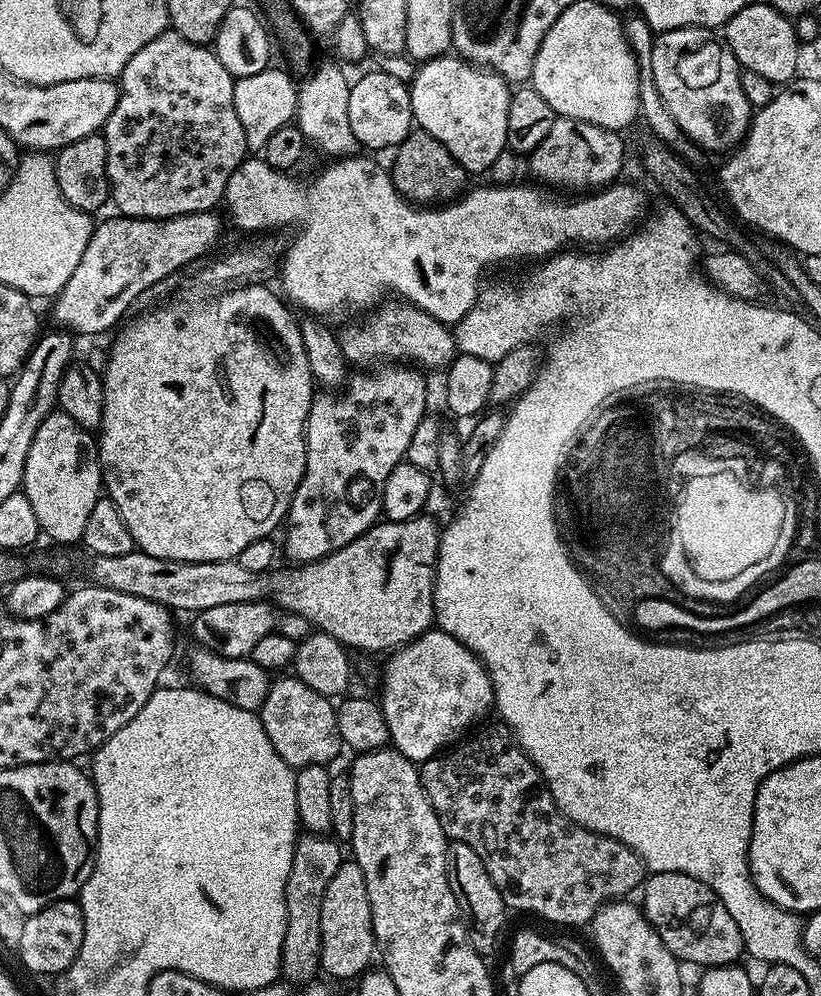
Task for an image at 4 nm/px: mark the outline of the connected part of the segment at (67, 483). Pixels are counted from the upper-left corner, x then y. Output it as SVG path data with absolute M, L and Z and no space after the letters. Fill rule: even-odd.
M53 410L38 426L38 434L34 434L34 442L30 442L30 454L26 454L24 467L24 483L22 491L26 498L30 498L30 507L38 518L38 526L45 537L49 536L56 544L77 544L84 538L86 522L90 519L90 510L102 498L102 469L100 467L100 453L97 441L89 429L78 426L70 414Z

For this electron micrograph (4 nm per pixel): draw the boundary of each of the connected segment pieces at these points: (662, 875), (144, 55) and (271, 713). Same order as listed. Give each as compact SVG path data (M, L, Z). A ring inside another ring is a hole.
M654 872L645 879L643 892L644 917L677 960L703 966L728 966L739 961L736 959L744 952L744 939L710 886L681 872Z
M166 30L158 38L146 42L146 46L142 46L142 50L138 50L138 54L134 54L130 58L130 62L126 62L124 71L118 77L120 97L102 129L108 151L110 200L113 205L116 203L115 211L117 213L125 216L137 216L143 220L168 220L172 216L189 216L195 212L211 212L217 207L215 204L219 200L221 203L225 199L228 183L232 180L234 170L245 163L246 157L249 155L246 134L242 130L242 122L238 122L238 110L234 110L235 85L236 80L226 70L226 66L222 66L222 62L218 62L216 53L211 47L190 42L171 30Z
M284 674L269 683L266 702L260 707L258 715L266 730L266 738L270 738L276 753L294 770L315 764L331 765L331 760L339 754L340 748L342 749L333 701L318 694L318 690L310 690L310 686L306 686L306 682L302 682L295 675Z

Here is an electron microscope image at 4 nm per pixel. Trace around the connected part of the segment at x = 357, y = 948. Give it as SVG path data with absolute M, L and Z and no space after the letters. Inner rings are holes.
M345 859L338 866L338 874L334 874L330 886L326 886L326 898L322 898L322 946L320 947L320 968L340 980L359 977L374 960L377 951L376 935L372 929L372 911L370 898L366 894L366 878L362 878L362 870L357 866L355 859Z

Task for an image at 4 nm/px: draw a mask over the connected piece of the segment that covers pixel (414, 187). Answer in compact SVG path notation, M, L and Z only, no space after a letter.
M409 132L408 137L396 145L394 155L396 157L393 158L392 164L390 163L392 184L405 200L426 206L431 202L442 202L455 197L465 187L464 167L456 161L454 154L450 154L450 150L446 150L446 146L442 146L442 142L438 142L438 138L434 138L429 132Z

